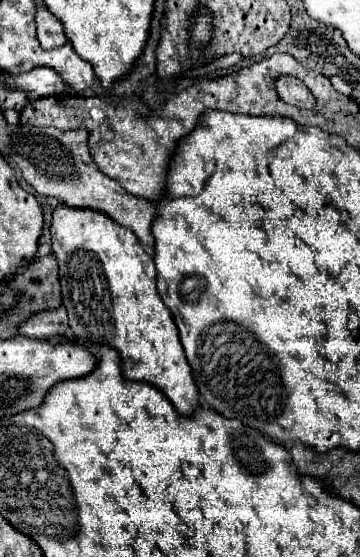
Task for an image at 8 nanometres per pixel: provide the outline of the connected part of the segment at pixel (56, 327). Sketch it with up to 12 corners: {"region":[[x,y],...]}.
{"region":[[62,306],[38,312],[18,328],[28,338],[52,338],[68,332]]}

